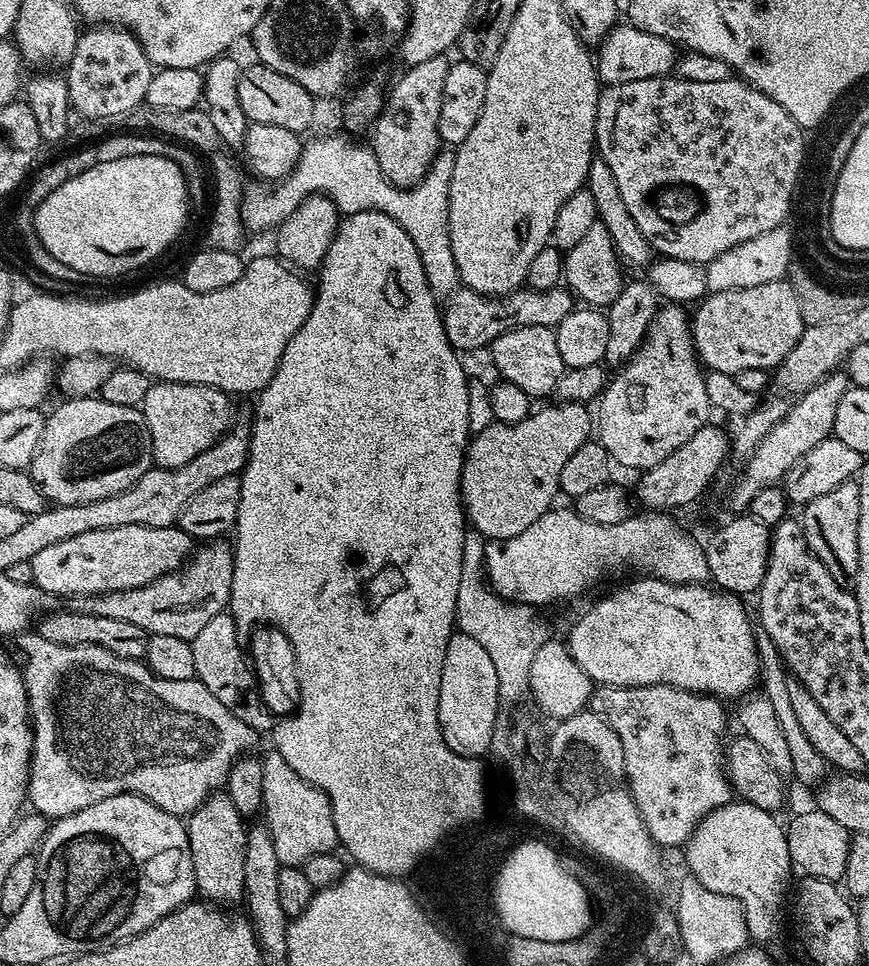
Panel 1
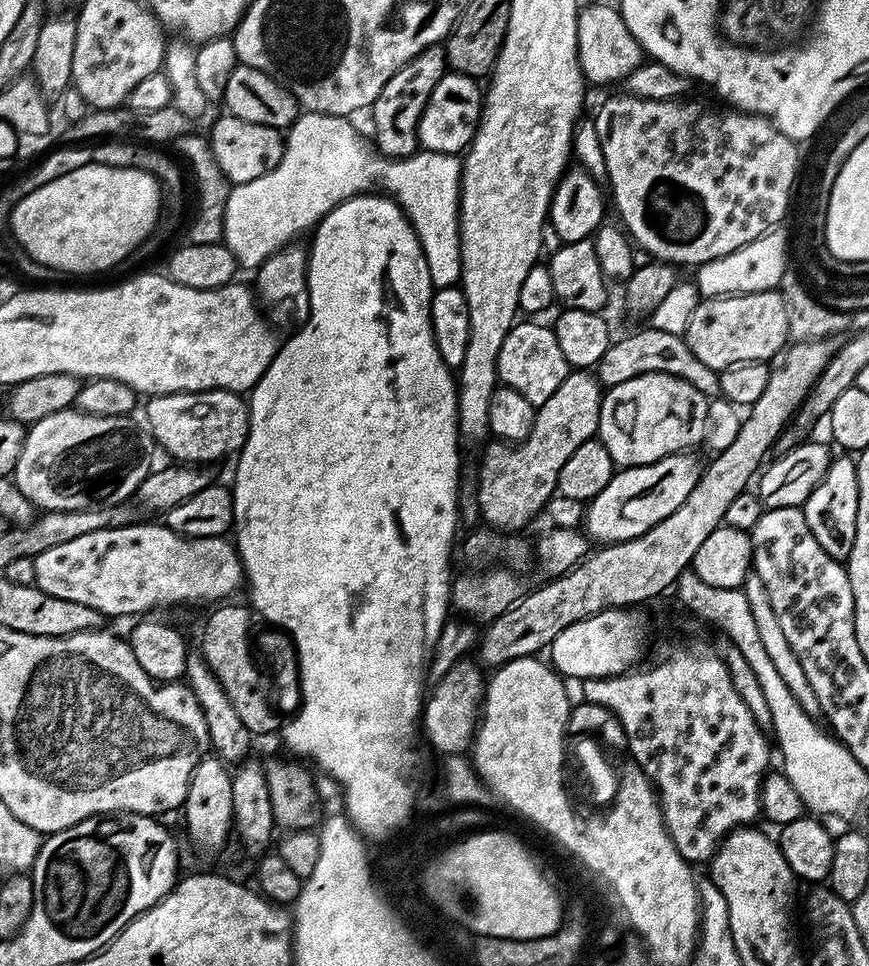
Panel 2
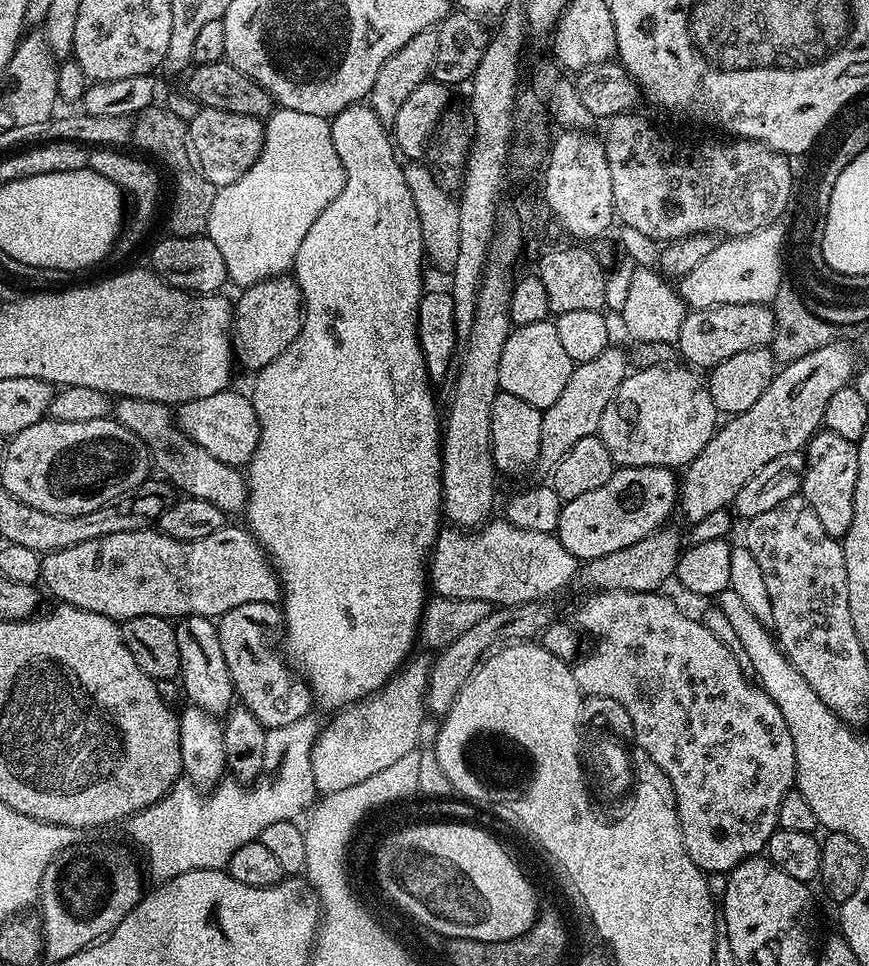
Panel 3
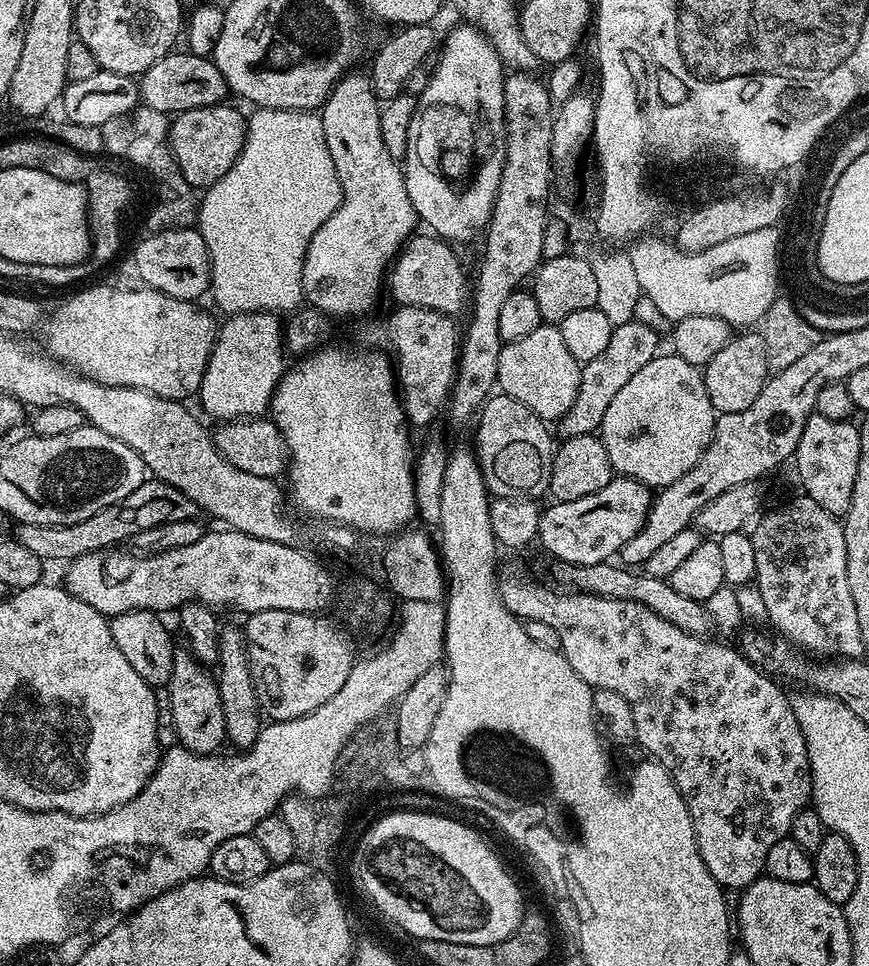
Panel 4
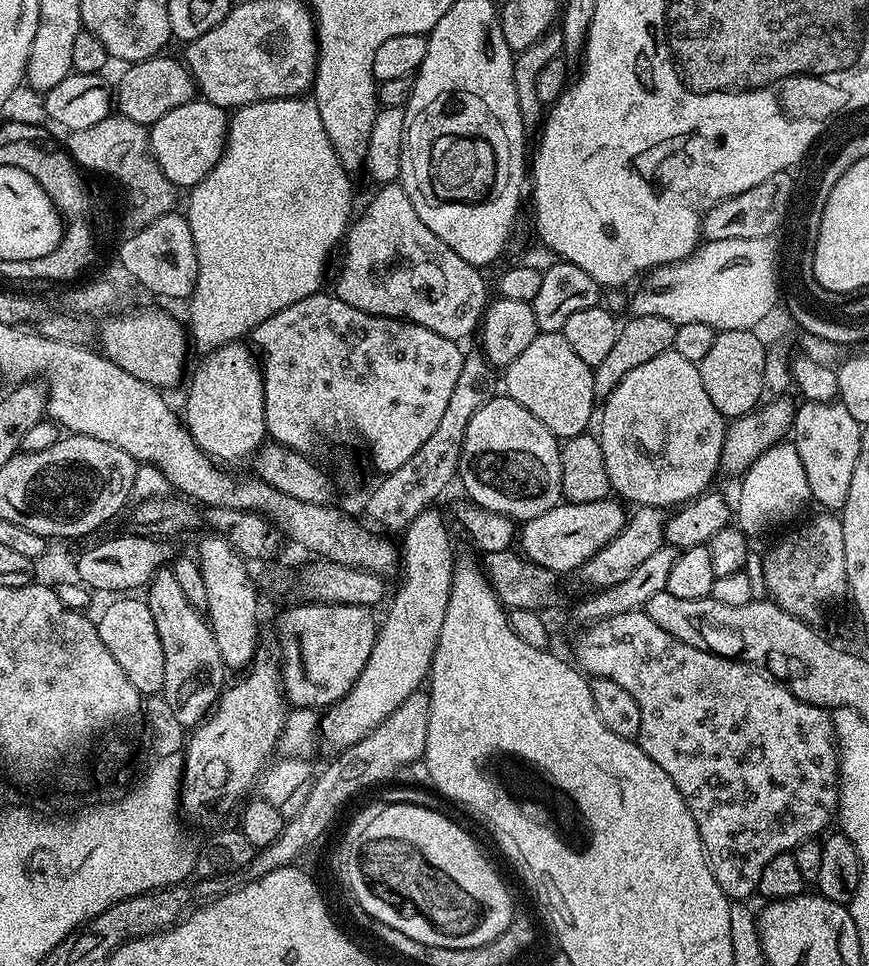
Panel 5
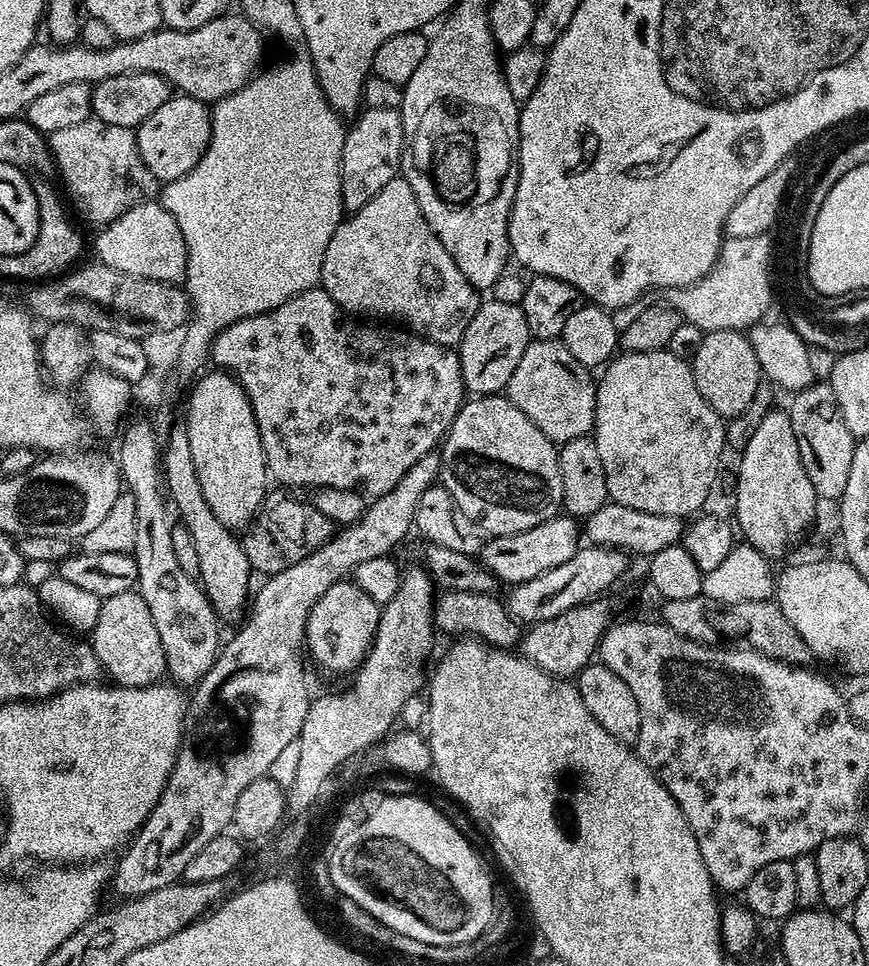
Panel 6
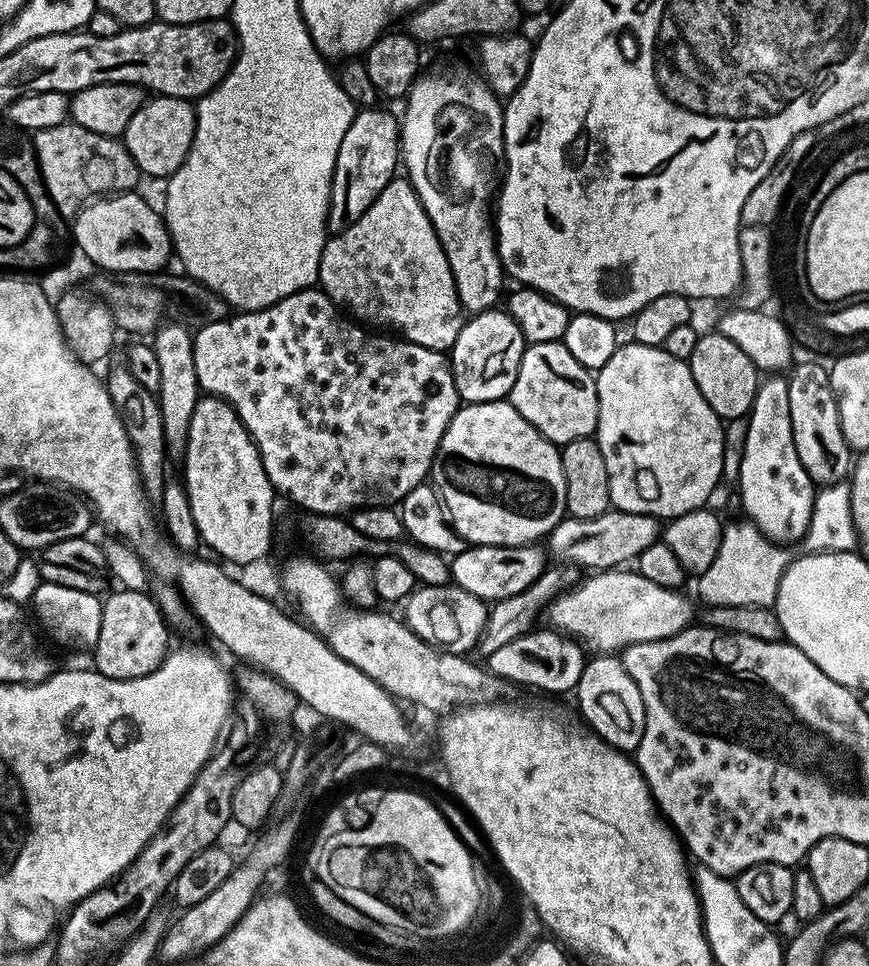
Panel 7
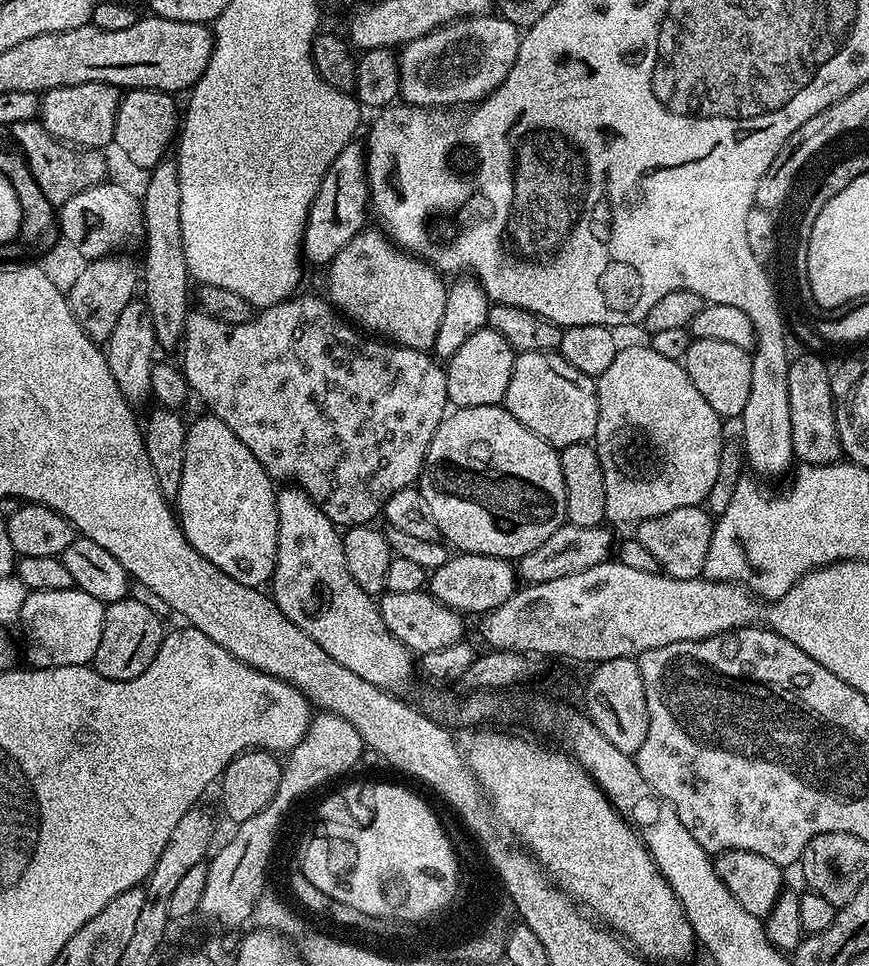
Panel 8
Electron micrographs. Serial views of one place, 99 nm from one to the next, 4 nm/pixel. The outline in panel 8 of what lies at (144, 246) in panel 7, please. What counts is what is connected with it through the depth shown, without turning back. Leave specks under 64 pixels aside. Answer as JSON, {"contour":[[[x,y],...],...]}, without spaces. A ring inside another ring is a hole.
{"contour":[[[101,182],[74,194],[59,205],[60,235],[69,239],[87,261],[124,250],[131,240],[139,241],[144,230],[144,210],[141,201],[128,188],[120,184]]]}

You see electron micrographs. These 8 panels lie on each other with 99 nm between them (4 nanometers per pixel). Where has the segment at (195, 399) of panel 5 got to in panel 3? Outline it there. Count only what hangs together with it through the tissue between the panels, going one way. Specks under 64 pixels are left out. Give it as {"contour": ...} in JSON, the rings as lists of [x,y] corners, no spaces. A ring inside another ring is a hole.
{"contour":[[[288,274],[251,284],[239,295],[234,300],[232,314],[232,350],[239,367],[241,364],[244,368],[259,370],[274,362],[298,338],[304,321],[304,299],[295,279]]]}

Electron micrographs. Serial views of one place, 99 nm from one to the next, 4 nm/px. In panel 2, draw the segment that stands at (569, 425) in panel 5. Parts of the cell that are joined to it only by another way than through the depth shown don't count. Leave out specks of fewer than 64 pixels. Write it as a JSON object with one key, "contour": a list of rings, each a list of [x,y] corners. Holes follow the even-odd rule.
{"contour":[[[540,322],[513,324],[510,334],[506,334],[506,342],[502,342],[502,350],[498,350],[498,380],[503,387],[518,390],[526,402],[537,406],[546,402],[558,386],[567,378],[570,365],[558,346],[558,338],[551,327]]]}

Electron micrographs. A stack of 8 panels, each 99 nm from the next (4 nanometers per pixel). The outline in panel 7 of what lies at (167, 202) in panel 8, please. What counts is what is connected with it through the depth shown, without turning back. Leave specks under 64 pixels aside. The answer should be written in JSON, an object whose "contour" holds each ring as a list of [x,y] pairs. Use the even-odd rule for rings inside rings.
{"contour":[[[165,322],[155,329],[150,340],[154,358],[158,358],[158,378],[160,379],[158,399],[162,414],[164,450],[169,457],[183,457],[190,434],[190,418],[194,418],[194,406],[202,395],[198,374],[194,374],[192,337],[193,333],[183,323]]]}

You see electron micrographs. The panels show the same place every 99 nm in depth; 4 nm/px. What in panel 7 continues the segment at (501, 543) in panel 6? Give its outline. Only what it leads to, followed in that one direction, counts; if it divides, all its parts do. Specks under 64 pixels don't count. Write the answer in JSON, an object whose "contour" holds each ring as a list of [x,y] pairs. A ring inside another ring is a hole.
{"contour":[[[539,543],[523,544],[522,546],[465,546],[457,556],[450,560],[450,580],[466,594],[472,594],[474,598],[485,602],[495,602],[514,598],[514,594],[522,594],[522,590],[529,588],[533,582],[543,574],[546,567],[546,552]]]}

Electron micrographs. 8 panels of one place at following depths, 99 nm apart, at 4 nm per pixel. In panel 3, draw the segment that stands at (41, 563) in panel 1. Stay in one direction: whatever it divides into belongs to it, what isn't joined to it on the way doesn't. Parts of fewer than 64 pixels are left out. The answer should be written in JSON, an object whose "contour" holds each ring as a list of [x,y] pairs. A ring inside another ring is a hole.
{"contour":[[[225,526],[214,530],[214,534],[206,534],[206,538],[193,540],[176,540],[159,530],[106,534],[90,542],[78,542],[78,546],[47,553],[42,559],[40,579],[43,587],[48,587],[57,596],[55,599],[59,603],[72,604],[117,622],[139,616],[219,618],[234,610],[234,606],[246,606],[246,602],[276,604],[282,596],[280,578],[268,553],[244,526]]]}

